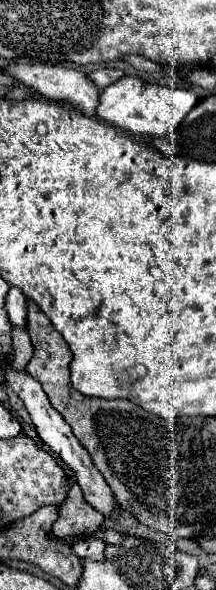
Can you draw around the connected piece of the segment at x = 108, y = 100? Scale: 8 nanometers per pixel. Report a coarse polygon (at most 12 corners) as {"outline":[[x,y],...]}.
{"outline":[[122,77],[98,117],[164,137],[198,103],[190,89]]}

